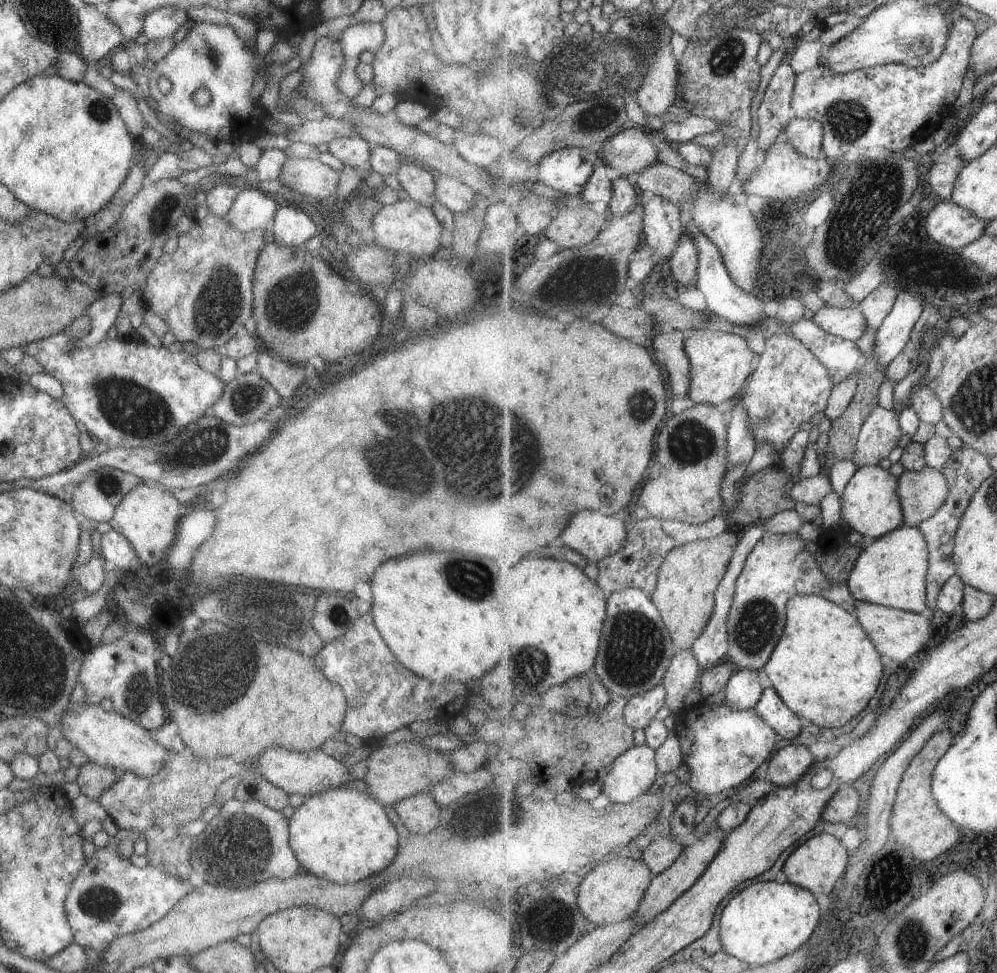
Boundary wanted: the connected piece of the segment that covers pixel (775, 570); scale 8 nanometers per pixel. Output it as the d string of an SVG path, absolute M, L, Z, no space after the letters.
M766 532L765 536L754 546L753 552L746 560L746 567L738 578L734 605L730 612L728 628L730 637L728 638L727 659L733 661L739 669L761 670L770 661L775 647L779 644L783 631L786 629L788 617L788 603L791 598L797 595L816 594L845 607L851 614L856 616L856 598L852 595L847 583L839 584L829 580L829 577L822 571L818 559L814 553L807 550L803 538L799 538L797 533L787 535L774 535Z

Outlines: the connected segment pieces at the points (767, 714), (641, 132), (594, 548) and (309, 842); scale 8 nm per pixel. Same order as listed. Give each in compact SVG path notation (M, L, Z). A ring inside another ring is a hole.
M767 687L754 708L779 734L780 738L797 738L806 723L783 702L782 695L773 687Z
M639 126L607 139L598 150L603 164L614 174L630 179L657 163L659 158L659 148L651 140L651 132Z
M583 510L563 532L563 546L581 553L589 564L599 564L607 557L614 557L628 543L624 516L603 516L601 512Z
M347 786L304 797L288 819L288 845L301 870L338 885L381 872L394 859L399 842L383 807Z

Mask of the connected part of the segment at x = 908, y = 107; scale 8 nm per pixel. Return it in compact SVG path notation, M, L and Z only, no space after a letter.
M957 16L942 57L927 67L912 69L899 63L860 68L838 75L833 69L815 67L796 76L792 106L794 118L815 119L824 126L823 150L835 164L853 144L859 148L889 148L908 152L912 146L939 130L941 122L953 114L955 102L971 66L971 51L977 28Z

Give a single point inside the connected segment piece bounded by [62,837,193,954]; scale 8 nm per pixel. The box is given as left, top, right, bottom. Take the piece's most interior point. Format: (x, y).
(108, 897)

